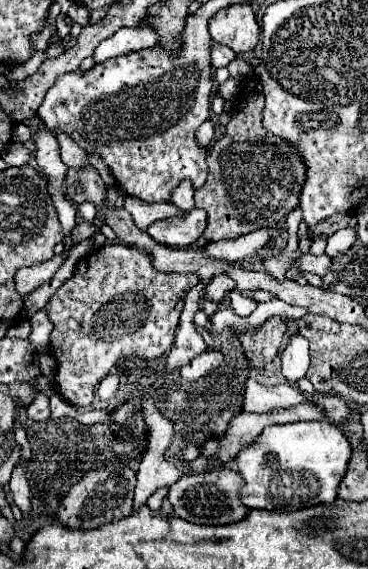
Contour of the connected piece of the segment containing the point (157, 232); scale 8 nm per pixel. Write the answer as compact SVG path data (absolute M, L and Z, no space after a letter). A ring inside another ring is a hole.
M193 207L189 211L183 211L179 217L155 221L147 229L147 233L157 243L169 247L189 247L201 237L205 225L207 225L207 213L199 207Z

